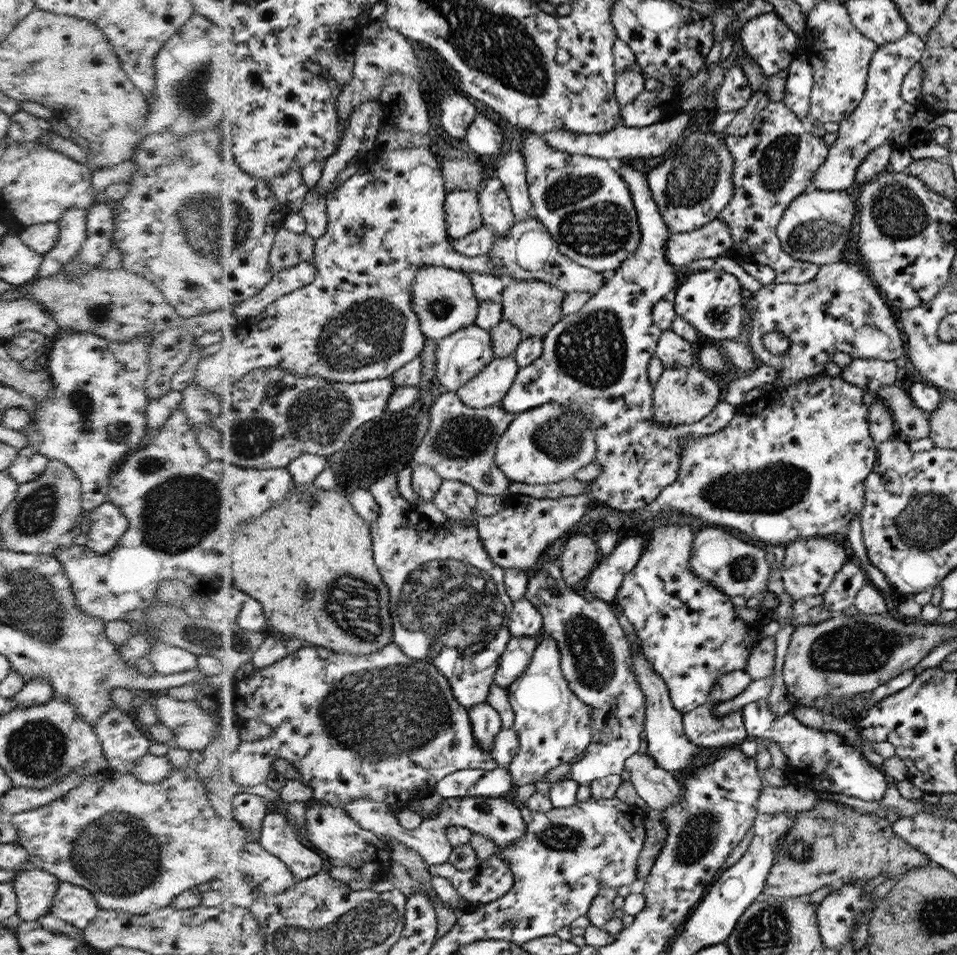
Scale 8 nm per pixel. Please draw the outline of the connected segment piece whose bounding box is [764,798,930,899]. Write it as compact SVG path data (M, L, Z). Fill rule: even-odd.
M818 798L810 810L795 812L793 816L796 822L794 828L778 843L776 860L770 867L765 884L766 895L785 899L802 898L825 886L828 886L831 892L837 891L848 883L872 880L882 872L887 872L887 880L893 876L901 876L907 870L930 864L924 853L918 852L892 832L892 823L886 817L880 817L876 813L865 815L852 807Z

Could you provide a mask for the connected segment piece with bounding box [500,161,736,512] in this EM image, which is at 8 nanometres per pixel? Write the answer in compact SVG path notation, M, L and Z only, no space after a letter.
M622 161L620 172L629 185L633 204L637 206L638 220L641 221L642 240L638 250L630 260L626 260L615 272L608 275L604 286L596 291L578 312L564 315L564 318L549 330L543 337L543 354L532 364L519 368L512 386L500 402L506 412L512 412L515 416L541 407L544 403L560 403L566 410L570 409L588 419L593 424L597 441L594 460L602 466L602 472L594 481L586 482L590 485L590 493L586 496L590 501L604 503L626 512L648 506L676 480L681 461L679 454L683 452L683 438L718 432L736 414L736 405L722 400L708 416L694 424L662 426L658 425L654 420L655 416L652 416L652 384L648 382L646 370L664 331L653 320L653 308L670 290L675 290L676 274L665 252L672 232L654 201L648 177L634 169L630 163L631 161Z

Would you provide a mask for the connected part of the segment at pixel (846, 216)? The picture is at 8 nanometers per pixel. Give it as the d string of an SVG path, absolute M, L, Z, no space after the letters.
M807 190L789 204L778 224L781 247L802 262L817 265L840 262L844 250L854 244L856 210L852 194L846 190Z

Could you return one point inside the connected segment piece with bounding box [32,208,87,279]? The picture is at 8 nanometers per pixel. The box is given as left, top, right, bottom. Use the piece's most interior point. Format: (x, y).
(73, 225)

